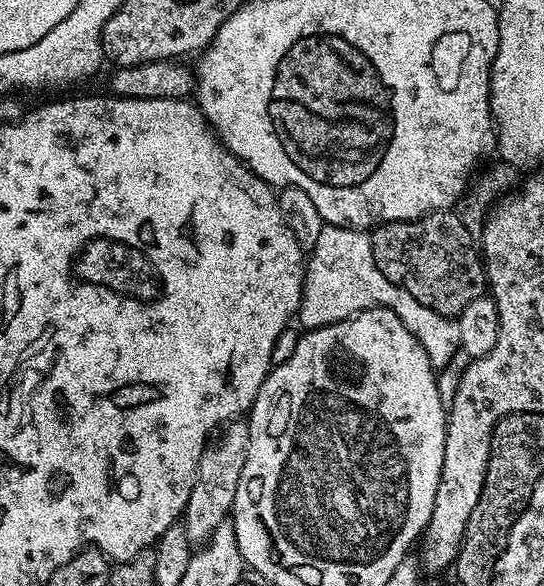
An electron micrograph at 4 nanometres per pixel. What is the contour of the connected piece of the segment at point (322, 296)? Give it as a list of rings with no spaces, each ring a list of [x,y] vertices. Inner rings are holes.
[[[325,225],[323,231],[318,235],[318,243],[314,243],[314,247],[306,257],[298,321],[304,324],[305,330],[317,329],[323,325],[338,323],[342,319],[353,317],[354,314],[362,312],[363,309],[392,309],[394,315],[398,315],[406,328],[416,336],[418,343],[426,351],[432,368],[437,371],[446,367],[446,363],[450,362],[454,353],[461,348],[459,327],[453,318],[444,317],[438,311],[418,303],[402,285],[395,285],[386,279],[381,271],[378,271],[378,267],[374,263],[374,255],[371,254],[371,239],[365,230],[347,229],[341,225]]]

